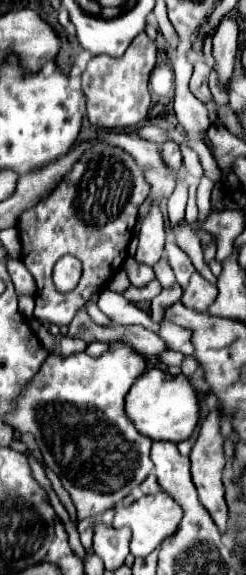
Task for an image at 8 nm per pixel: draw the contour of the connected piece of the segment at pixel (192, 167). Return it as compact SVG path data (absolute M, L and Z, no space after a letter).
M182 144L182 156L184 156L184 168L186 168L186 172L190 176L194 176L194 178L200 178L202 176L202 166L200 166L198 154Z

